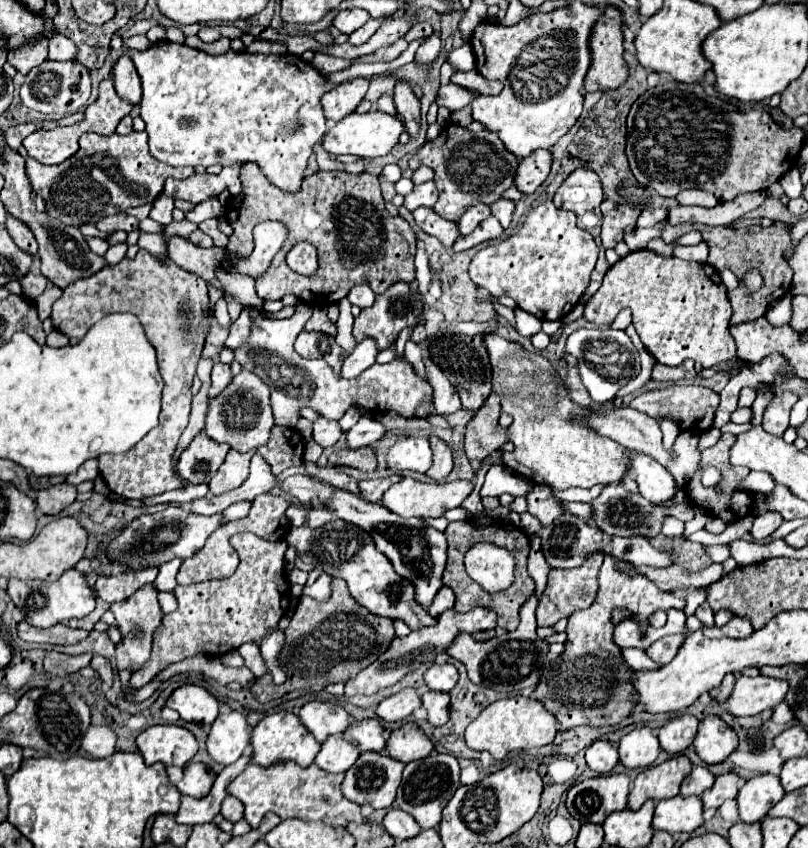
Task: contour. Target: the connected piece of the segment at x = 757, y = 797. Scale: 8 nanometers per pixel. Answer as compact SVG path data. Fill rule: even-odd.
M759 774L745 782L739 790L737 806L739 806L739 820L745 824L761 822L767 812L785 796L785 790L777 776L773 774Z

